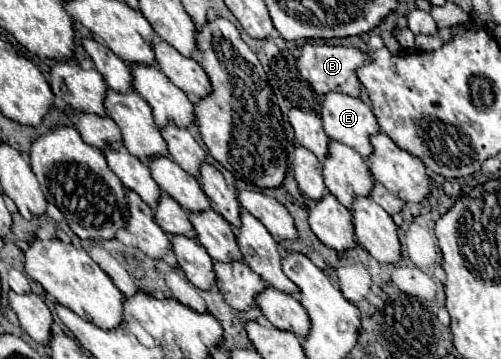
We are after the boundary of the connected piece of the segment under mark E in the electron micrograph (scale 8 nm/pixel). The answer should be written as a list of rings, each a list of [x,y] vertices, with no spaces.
[[[328,92],[322,100],[320,118],[332,140],[354,148],[362,156],[372,152],[368,138],[378,132],[378,122],[374,112],[360,98]]]

